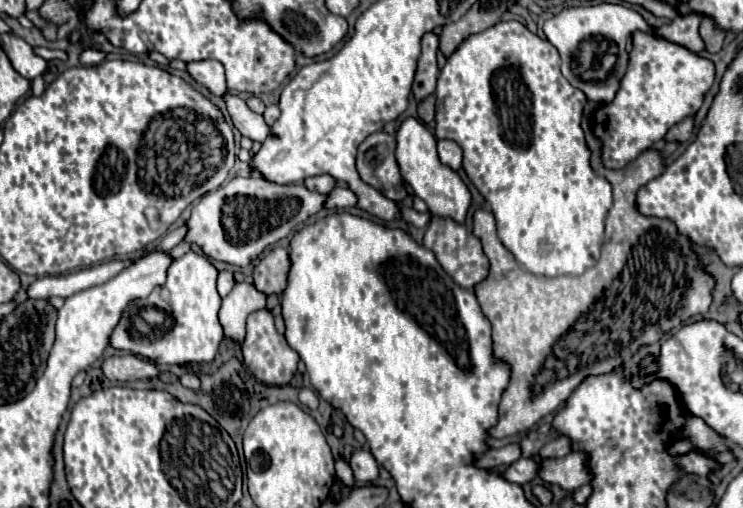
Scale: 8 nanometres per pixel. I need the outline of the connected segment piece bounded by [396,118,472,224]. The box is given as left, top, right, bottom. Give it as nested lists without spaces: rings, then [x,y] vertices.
[[[406,118],[396,132],[396,160],[402,178],[414,188],[416,196],[420,196],[428,204],[432,216],[450,216],[460,224],[464,222],[472,196],[462,178],[452,168],[446,168],[440,162],[436,152],[436,138],[416,118]]]

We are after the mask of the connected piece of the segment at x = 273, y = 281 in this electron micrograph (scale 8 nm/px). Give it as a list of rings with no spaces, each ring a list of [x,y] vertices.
[[[274,248],[254,266],[254,286],[264,294],[280,296],[286,288],[286,272],[290,268],[288,250]]]

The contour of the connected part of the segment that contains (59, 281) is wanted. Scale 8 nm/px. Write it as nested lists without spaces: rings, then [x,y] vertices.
[[[134,258],[134,260],[110,260],[110,262],[90,266],[90,268],[68,272],[68,274],[40,276],[28,286],[28,296],[32,296],[32,298],[52,298],[52,296],[68,298],[76,292],[82,292],[82,290],[88,290],[88,288],[94,288],[94,286],[108,282],[110,278],[120,274],[124,268],[128,268],[136,260],[138,258]]]

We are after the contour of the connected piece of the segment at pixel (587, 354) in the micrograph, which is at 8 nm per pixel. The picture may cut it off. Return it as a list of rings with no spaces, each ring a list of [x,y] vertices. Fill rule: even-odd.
[[[596,138],[588,140],[588,150],[592,152],[590,164],[594,172],[598,176],[604,176],[612,184],[614,202],[606,216],[604,236],[604,244],[610,244],[610,248],[604,246],[600,262],[594,268],[586,270],[582,276],[544,278],[526,272],[522,266],[518,266],[514,256],[510,256],[510,252],[500,242],[494,214],[490,210],[476,210],[472,216],[474,236],[482,242],[484,254],[490,262],[488,276],[474,286],[474,294],[482,306],[484,316],[492,324],[494,358],[510,366],[510,384],[504,390],[498,406],[500,418],[496,426],[488,430],[490,438],[506,438],[530,430],[544,416],[552,414],[570,396],[570,392],[580,384],[584,376],[610,372],[612,368],[626,364],[642,344],[652,344],[660,340],[662,334],[670,328],[680,326],[694,314],[706,312],[712,302],[714,280],[712,276],[702,272],[698,258],[692,252],[690,240],[678,234],[674,222],[662,218],[646,218],[634,208],[638,188],[662,172],[660,154],[656,150],[648,150],[620,170],[608,170],[602,166],[600,142]]]

